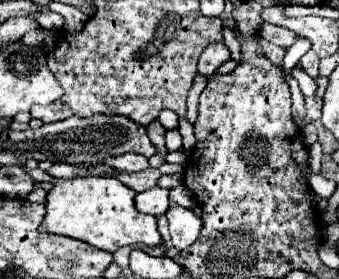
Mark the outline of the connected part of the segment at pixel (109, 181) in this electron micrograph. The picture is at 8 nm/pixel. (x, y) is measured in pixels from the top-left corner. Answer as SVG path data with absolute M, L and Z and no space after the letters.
M19 165L34 181L54 181L54 189L46 195L46 215L40 231L80 239L96 249L114 253L124 245L146 243L156 247L162 237L156 229L156 217L138 213L134 207L134 191L112 177L78 177L78 179L52 179L39 168Z

